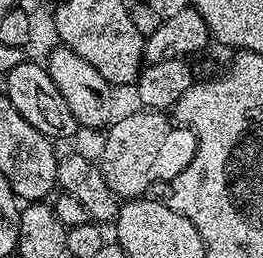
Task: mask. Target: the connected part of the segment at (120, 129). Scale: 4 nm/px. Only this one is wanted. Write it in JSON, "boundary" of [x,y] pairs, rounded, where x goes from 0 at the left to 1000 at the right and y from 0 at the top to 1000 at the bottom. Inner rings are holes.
{"boundary":[[[612,426],[517,430],[494,450],[449,446],[411,484],[376,616],[407,721],[464,779],[548,764],[578,713],[669,690],[726,612],[741,612],[749,578],[749,516],[730,492],[677,488],[654,461],[643,469],[627,453],[639,446]]]}

